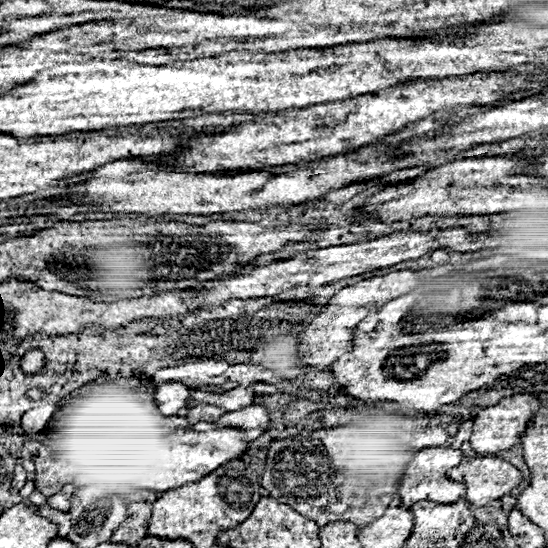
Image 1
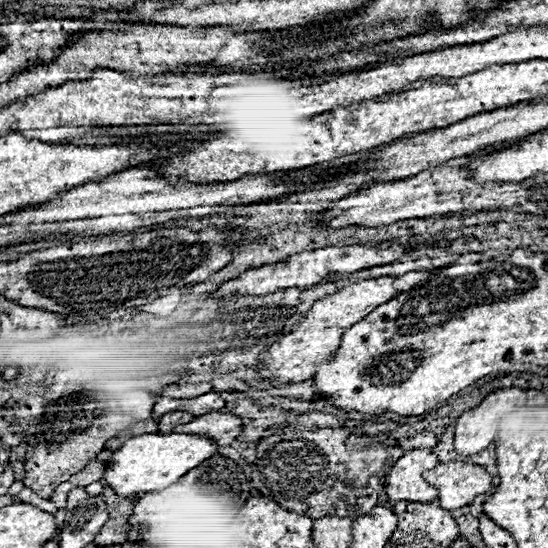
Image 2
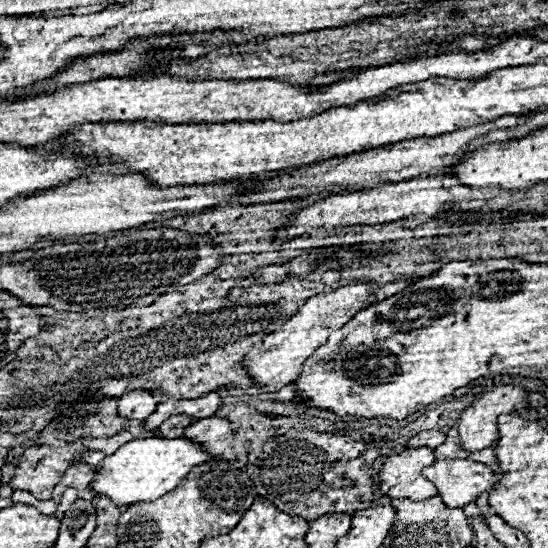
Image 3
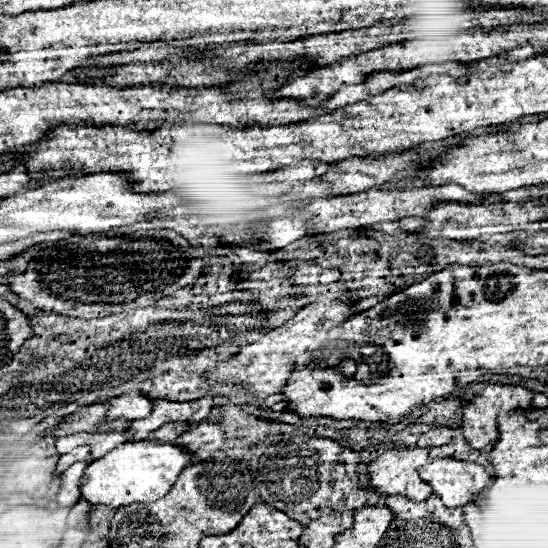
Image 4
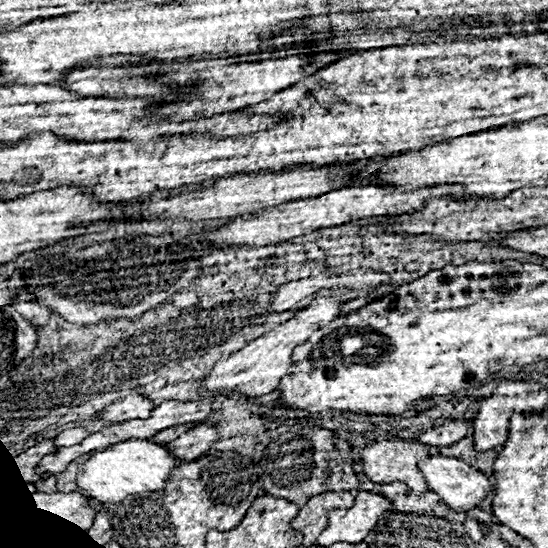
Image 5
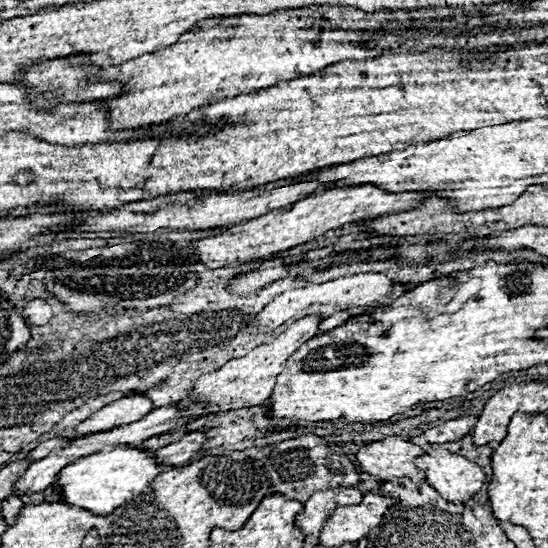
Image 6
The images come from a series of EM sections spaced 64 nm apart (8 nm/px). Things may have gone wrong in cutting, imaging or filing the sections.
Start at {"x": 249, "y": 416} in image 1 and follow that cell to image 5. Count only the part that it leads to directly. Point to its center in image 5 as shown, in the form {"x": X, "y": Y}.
{"x": 198, "y": 442}

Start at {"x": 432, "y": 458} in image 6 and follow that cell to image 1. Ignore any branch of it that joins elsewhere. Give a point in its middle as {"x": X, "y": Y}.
{"x": 487, "y": 478}

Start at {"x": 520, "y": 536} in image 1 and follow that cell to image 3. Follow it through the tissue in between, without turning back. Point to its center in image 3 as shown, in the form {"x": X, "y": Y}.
{"x": 513, "y": 538}

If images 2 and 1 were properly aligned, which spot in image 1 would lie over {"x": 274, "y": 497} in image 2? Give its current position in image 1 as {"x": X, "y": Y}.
{"x": 282, "y": 502}

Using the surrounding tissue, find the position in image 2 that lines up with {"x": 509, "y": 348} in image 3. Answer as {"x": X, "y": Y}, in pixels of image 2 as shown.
{"x": 517, "y": 344}

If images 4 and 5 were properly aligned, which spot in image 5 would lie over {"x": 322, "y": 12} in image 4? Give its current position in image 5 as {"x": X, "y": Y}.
{"x": 317, "y": 14}

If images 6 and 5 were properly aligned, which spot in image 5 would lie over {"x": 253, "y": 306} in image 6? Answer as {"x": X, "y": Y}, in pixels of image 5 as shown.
{"x": 250, "y": 298}

